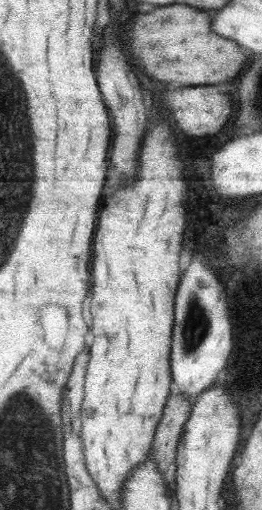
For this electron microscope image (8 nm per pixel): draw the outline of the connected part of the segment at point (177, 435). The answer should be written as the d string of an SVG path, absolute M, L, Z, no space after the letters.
M180 393L168 396L152 445L152 458L156 460L160 474L168 482L169 490L174 492L177 490L177 448L182 438L184 424L190 416L192 404L190 398Z

